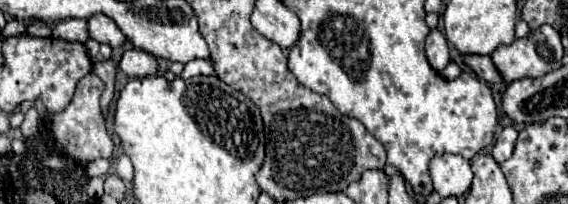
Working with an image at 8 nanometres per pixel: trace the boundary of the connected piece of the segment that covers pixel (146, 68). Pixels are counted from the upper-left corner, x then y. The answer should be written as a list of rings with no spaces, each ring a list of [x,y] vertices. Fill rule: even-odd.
[[[128,49],[122,53],[118,67],[128,75],[128,77],[144,77],[144,75],[154,75],[158,71],[158,63],[152,55],[140,49]]]

